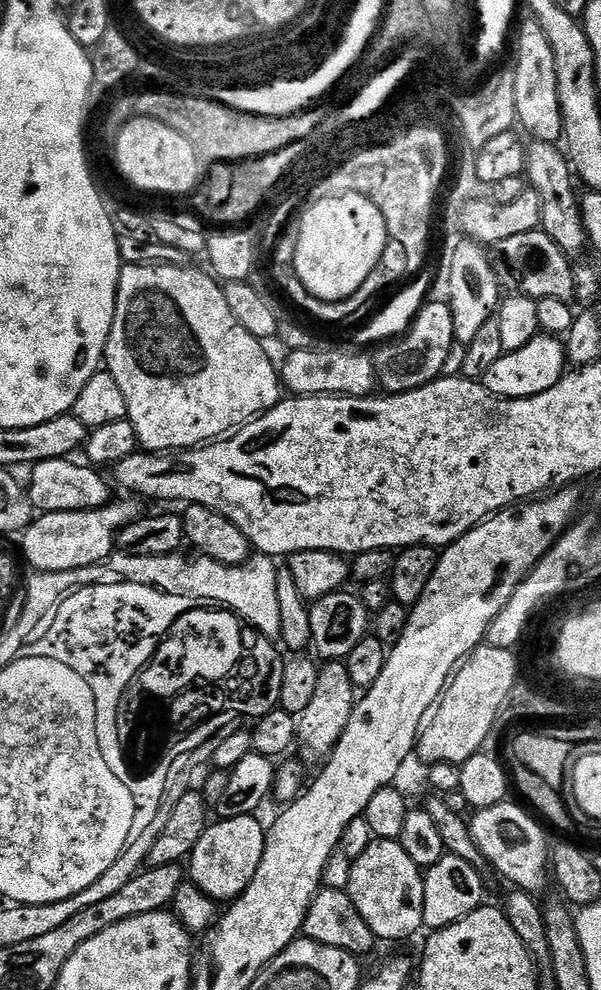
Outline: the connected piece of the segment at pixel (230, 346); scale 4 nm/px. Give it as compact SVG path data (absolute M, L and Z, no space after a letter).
M130 264L121 267L120 281L116 291L116 309L114 322L108 335L108 350L106 353L106 371L118 382L122 395L126 397L128 421L134 426L136 443L145 452L178 452L186 448L199 448L209 442L215 442L241 429L250 420L269 412L282 399L282 385L277 365L272 365L268 352L261 341L254 338L242 326L238 326L238 318L230 314L230 306L226 303L224 289L207 271L199 272L193 266L177 266L175 264L159 264L158 266L142 266Z

